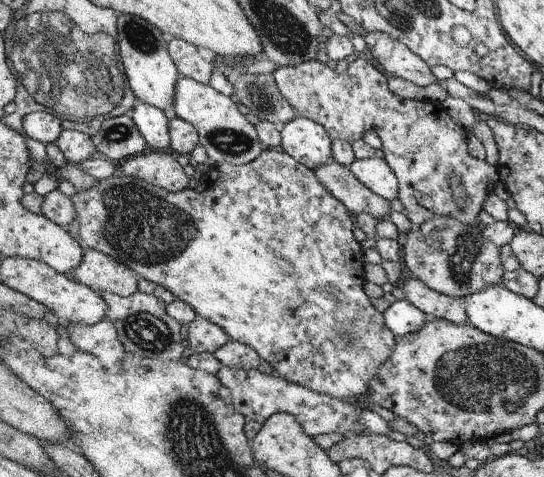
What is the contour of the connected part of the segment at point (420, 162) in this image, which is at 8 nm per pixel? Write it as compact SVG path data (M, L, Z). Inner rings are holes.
M366 55L349 64L345 72L331 70L327 64L320 63L317 59L307 60L299 66L277 66L272 73L276 86L281 96L291 104L298 117L309 118L317 124L321 124L331 140L345 140L351 144L361 140L365 132L375 132L383 144L382 151L385 154L384 162L391 168L398 181L398 199L402 203L403 213L407 216L411 225L424 224L434 217L455 218L461 224L478 224L478 216L483 209L483 202L489 194L494 193L495 187L490 183L493 177L497 177L493 169L488 169L485 164L471 158L467 152L467 136L461 126L457 126L444 108L444 104L435 100L410 100L399 98L389 90L387 86L387 74L382 72L377 65ZM459 174L467 194L467 204L457 206L457 202L451 198L449 190L449 176Z

